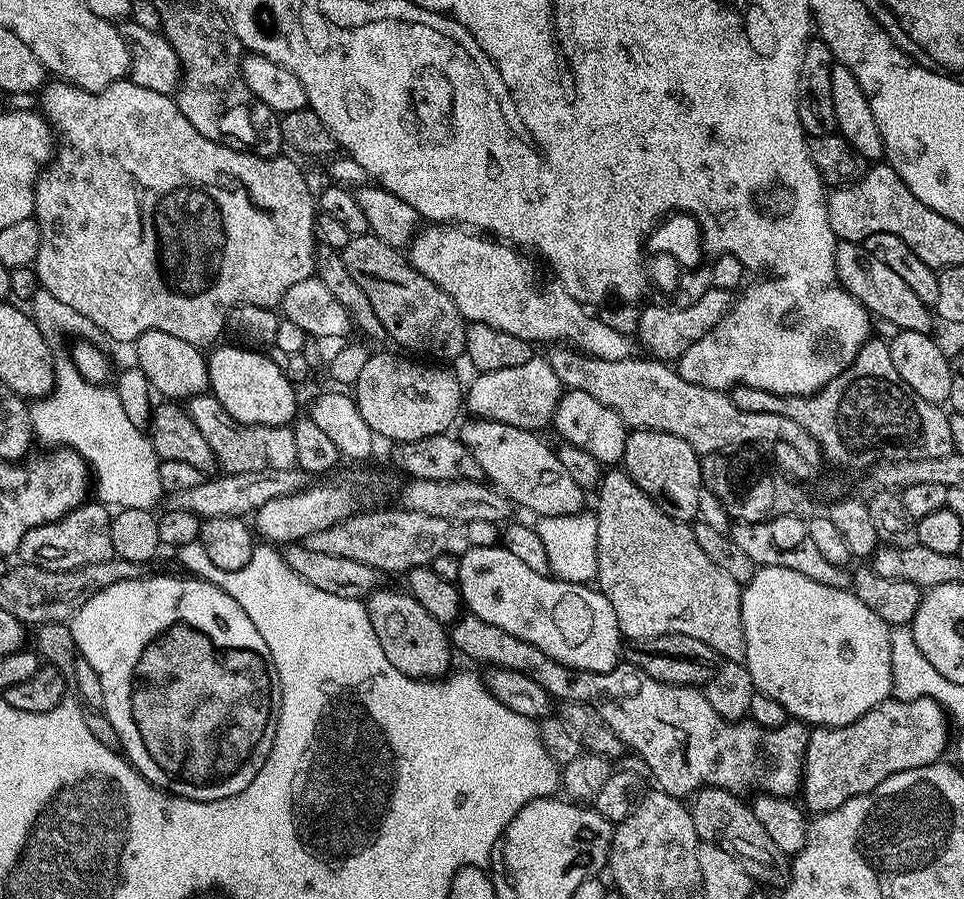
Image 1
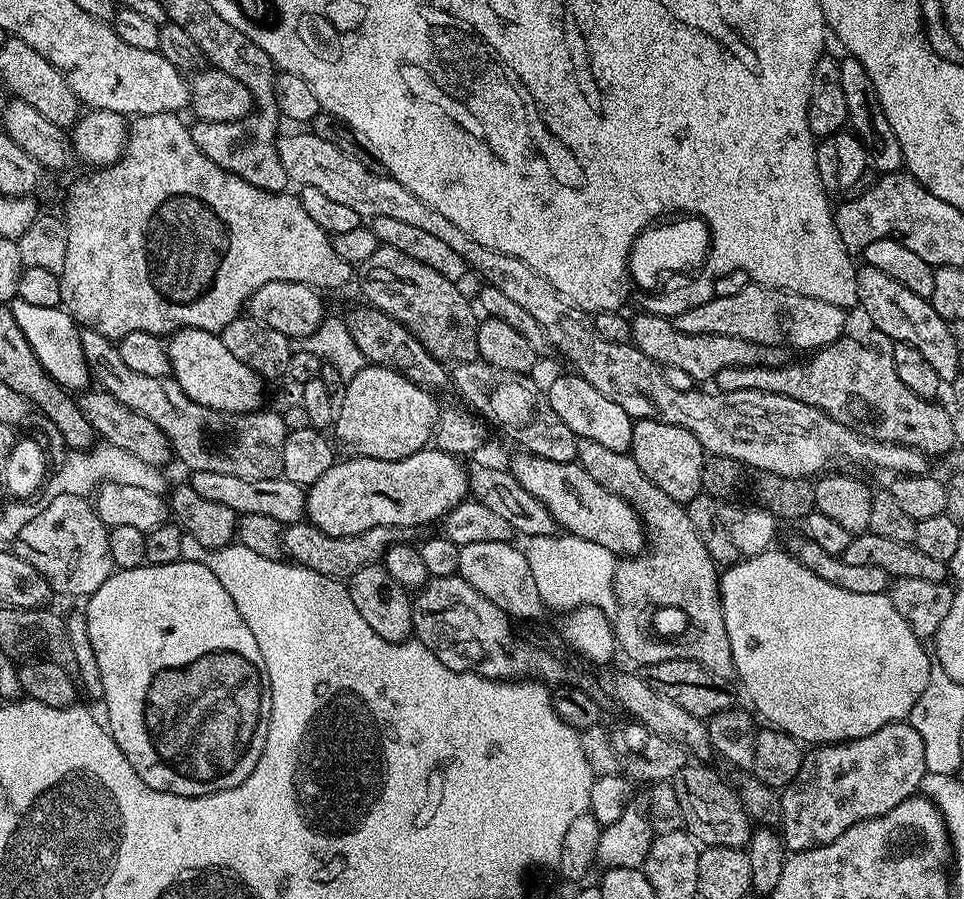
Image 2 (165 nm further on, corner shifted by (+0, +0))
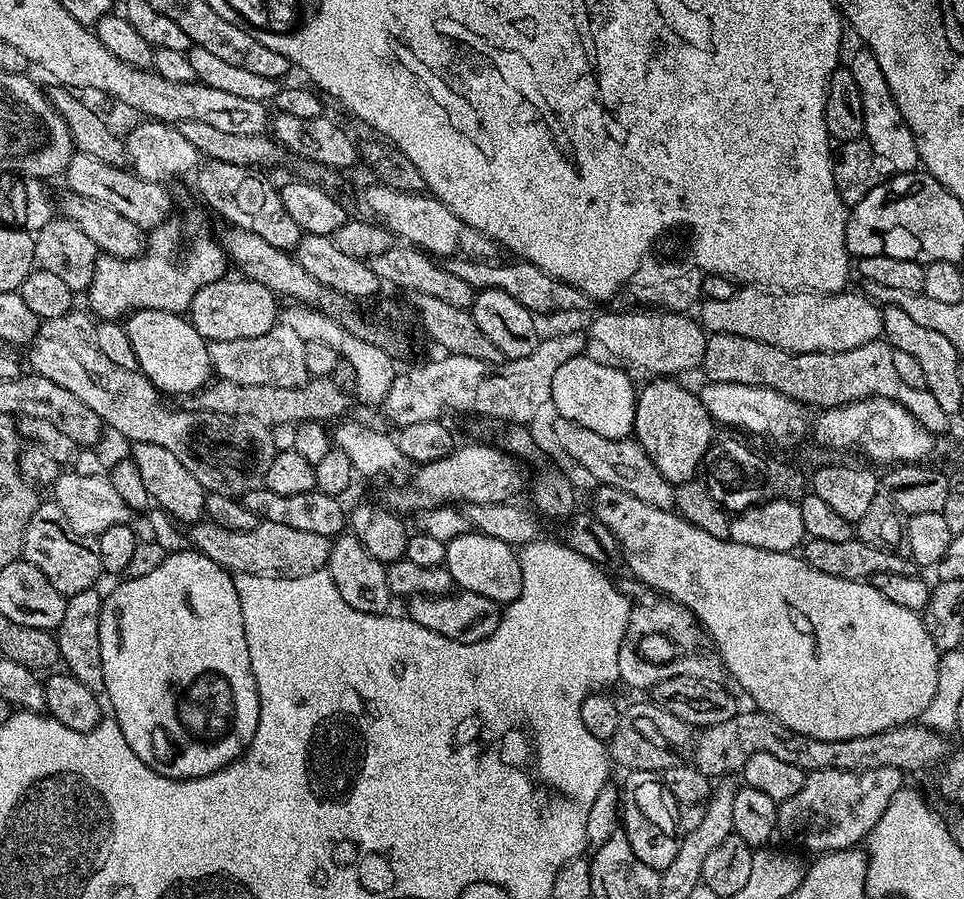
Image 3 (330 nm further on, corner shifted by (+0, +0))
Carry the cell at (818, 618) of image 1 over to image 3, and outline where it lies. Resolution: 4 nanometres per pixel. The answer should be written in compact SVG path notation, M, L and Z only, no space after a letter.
M601 484L595 489L596 497L592 500L591 511L597 520L602 522L602 526L607 526L610 534L616 536L616 541L620 543L623 563L628 563L628 568L633 577L645 589L653 588L653 593L663 594L667 599L676 600L679 604L684 604L695 614L696 619L700 621L700 625L704 627L704 631L708 633L711 641L716 646L716 651L720 654L720 661L723 662L727 675L733 676L738 683L744 687L744 692L753 700L755 707L767 714L773 716L778 722L782 722L782 726L786 726L790 730L794 730L798 734L806 734L810 738L822 738L823 740L845 740L846 738L862 738L866 734L878 734L882 730L890 730L899 724L911 724L919 721L923 717L926 706L930 706L930 701L934 699L934 690L938 690L938 666L940 665L941 652L934 646L934 642L930 638L930 634L926 630L921 613L906 610L906 606L897 606L894 602L890 602L890 598L886 598L882 594L878 594L878 590L874 590L871 582L861 582L859 580L843 580L842 578L834 578L830 574L822 574L822 570L814 570L814 566L810 566L804 560L803 555L793 554L792 552L775 552L774 550L758 550L758 546L742 546L738 542L734 542L731 538L719 540L714 538L714 534L706 534L706 530L698 530L698 526L694 526L690 522L686 522L675 511L666 508L655 508L650 506L650 502L642 502L642 498L634 498L634 494L626 494L626 490L618 490L609 484Z

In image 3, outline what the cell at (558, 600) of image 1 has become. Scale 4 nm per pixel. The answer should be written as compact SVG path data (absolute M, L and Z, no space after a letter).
M469 530L447 545L443 567L452 575L452 583L457 589L482 594L495 604L507 606L520 596L522 590L522 566L517 549L498 538L484 536Z

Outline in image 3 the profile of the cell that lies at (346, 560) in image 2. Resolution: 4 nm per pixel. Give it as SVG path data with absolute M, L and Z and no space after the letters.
M262 520L254 530L226 530L217 524L201 522L191 525L190 544L206 558L218 562L229 572L245 572L255 576L281 576L298 578L321 571L328 563L332 540L322 534L310 534L310 530L294 530L282 526L282 522Z

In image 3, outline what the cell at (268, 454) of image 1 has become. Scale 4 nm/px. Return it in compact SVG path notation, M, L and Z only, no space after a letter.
M73 310L41 323L36 337L26 348L28 360L32 363L31 371L50 378L50 382L58 382L62 390L70 390L78 402L90 406L90 410L94 410L105 425L109 429L113 428L118 435L129 436L136 444L154 442L154 446L166 446L166 450L170 450L170 454L174 454L174 458L178 458L178 462L182 462L182 466L186 466L186 470L190 470L190 474L194 474L194 478L198 478L198 482L202 482L208 492L240 498L250 490L264 487L266 470L270 470L270 462L274 462L277 453L271 428L250 418L197 412L187 406L167 408L160 401L161 393L144 377L143 372L122 370L122 366L114 366L114 362L110 362L110 358L98 350L94 339L93 317L87 311L84 312Z

